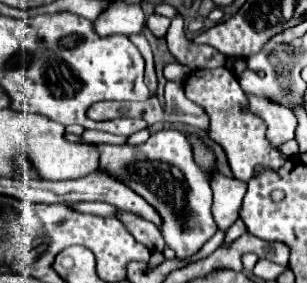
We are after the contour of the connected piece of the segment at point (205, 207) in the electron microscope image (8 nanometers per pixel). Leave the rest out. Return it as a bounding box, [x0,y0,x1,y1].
[98,131,216,259]

